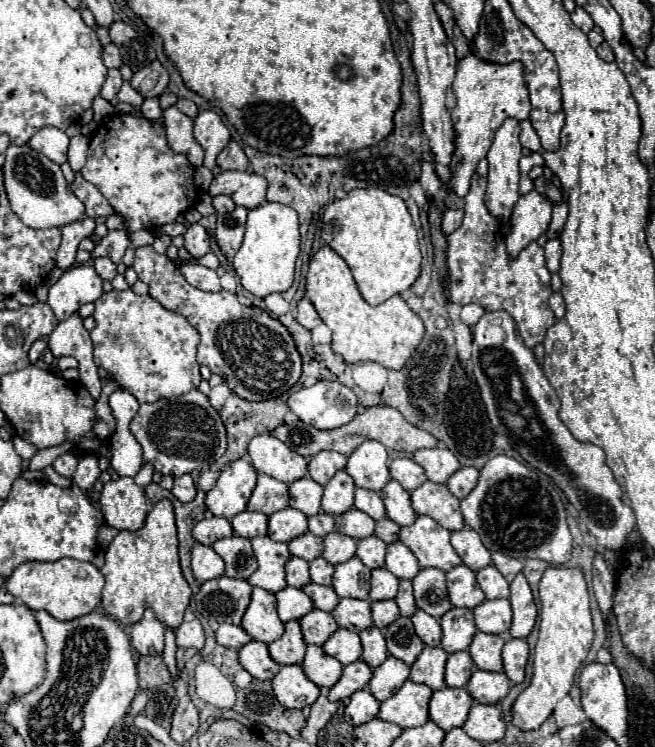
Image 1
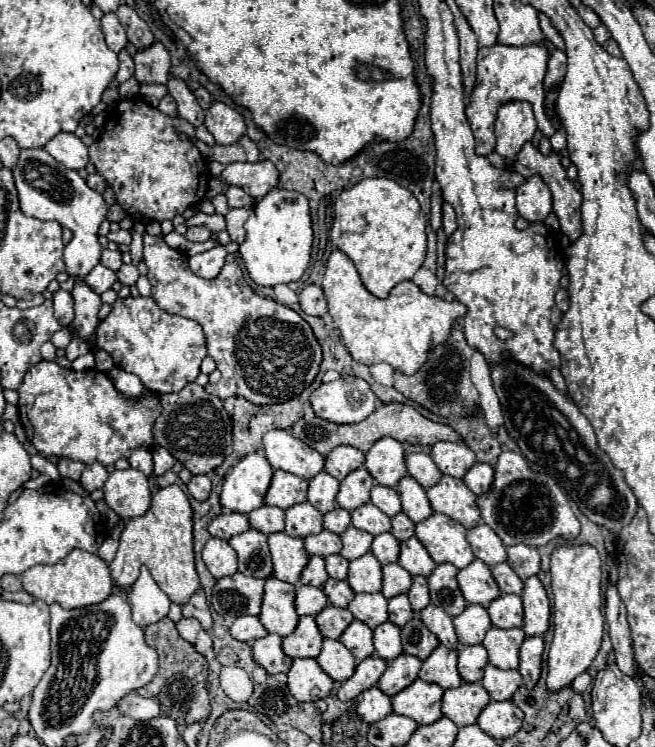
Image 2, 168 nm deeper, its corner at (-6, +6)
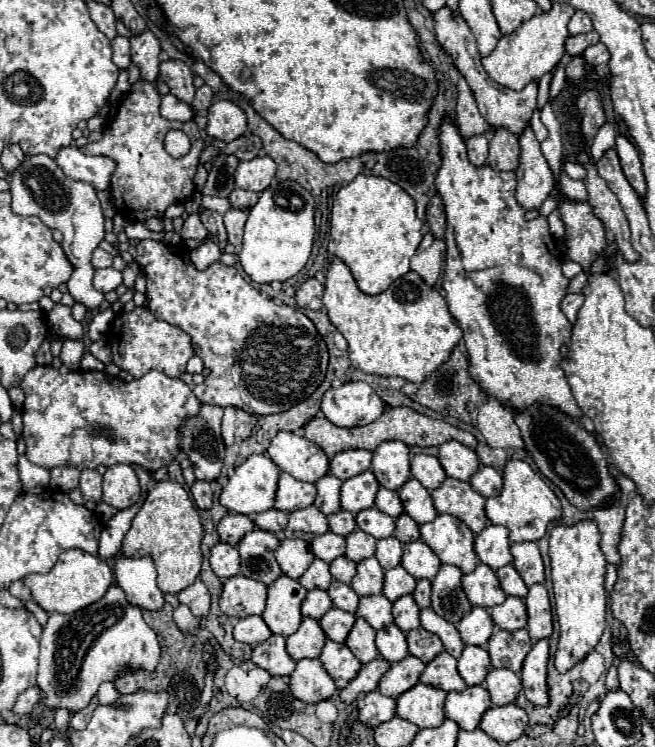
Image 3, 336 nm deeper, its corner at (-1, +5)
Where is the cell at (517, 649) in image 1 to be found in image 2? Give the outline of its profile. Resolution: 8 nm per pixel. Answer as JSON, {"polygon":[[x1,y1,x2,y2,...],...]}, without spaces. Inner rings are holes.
{"polygon":[[526,637,522,647,520,647,520,667,518,667,518,671,520,671,526,687,534,687,538,677,540,677,542,651,544,651,542,637]]}

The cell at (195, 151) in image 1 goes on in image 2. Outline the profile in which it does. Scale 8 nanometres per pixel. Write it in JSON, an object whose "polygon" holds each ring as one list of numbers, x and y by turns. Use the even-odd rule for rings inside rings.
{"polygon":[[172,77,168,81,168,93,174,97,174,101,178,105,178,117,180,119,186,119,194,127,200,127,204,123,204,111,200,109,196,97,192,95,192,91,186,87,186,83,182,79]]}

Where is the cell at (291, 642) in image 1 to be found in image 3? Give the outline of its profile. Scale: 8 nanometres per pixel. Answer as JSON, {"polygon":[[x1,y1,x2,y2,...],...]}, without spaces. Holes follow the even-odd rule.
{"polygon":[[305,618,295,634,287,638,287,652,293,660,319,658,325,646,325,632,315,618]]}

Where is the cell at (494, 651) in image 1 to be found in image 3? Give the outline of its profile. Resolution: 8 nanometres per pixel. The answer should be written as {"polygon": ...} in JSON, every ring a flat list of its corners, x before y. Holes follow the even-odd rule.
{"polygon":[[495,628,487,642,487,652,491,656,493,668,509,668,515,674,521,674,523,660,529,654,529,648,533,648,533,642,525,628,515,632]]}

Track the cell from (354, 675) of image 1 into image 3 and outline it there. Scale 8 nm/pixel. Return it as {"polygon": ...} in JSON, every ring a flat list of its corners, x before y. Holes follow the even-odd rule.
{"polygon":[[375,658,373,662,369,664,363,664,363,668,359,670,359,674,341,690,341,700,345,704,351,704,355,702,361,694,367,694,367,692,373,692,377,690,377,684,381,680,381,676,391,668,391,664,385,660,385,658]]}

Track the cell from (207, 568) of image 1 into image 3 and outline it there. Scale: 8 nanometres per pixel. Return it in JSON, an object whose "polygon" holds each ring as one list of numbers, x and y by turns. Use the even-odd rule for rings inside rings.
{"polygon":[[219,542,217,546,213,546,209,560,211,560,213,572,221,580,227,580,227,578,233,578,239,574,239,552,231,544]]}

